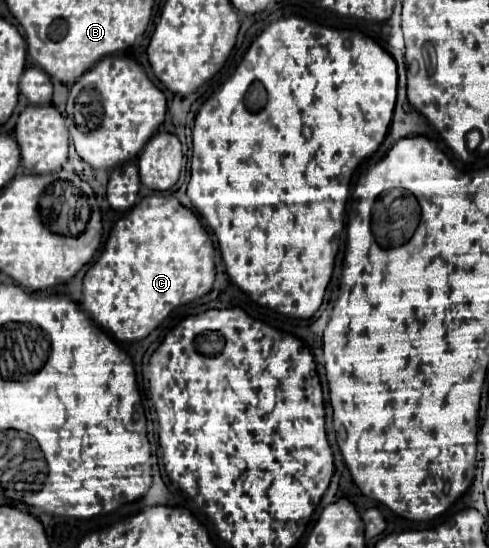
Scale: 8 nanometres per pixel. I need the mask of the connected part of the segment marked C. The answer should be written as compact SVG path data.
M146 196L112 228L100 258L84 276L84 308L116 340L142 340L180 304L202 298L214 284L214 244L198 216L174 196Z

